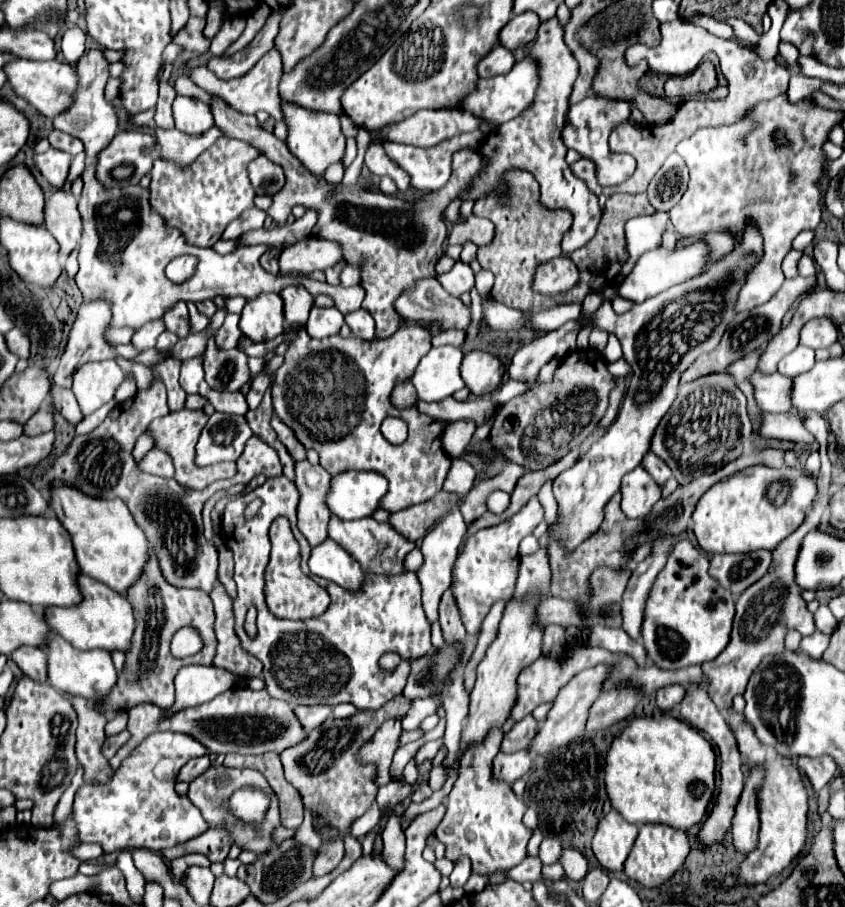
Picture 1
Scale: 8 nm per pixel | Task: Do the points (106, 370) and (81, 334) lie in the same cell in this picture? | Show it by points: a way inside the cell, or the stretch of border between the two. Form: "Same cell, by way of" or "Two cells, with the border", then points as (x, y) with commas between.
Two cells, with the border (71, 389), (74, 373), (82, 365), (113, 358)

